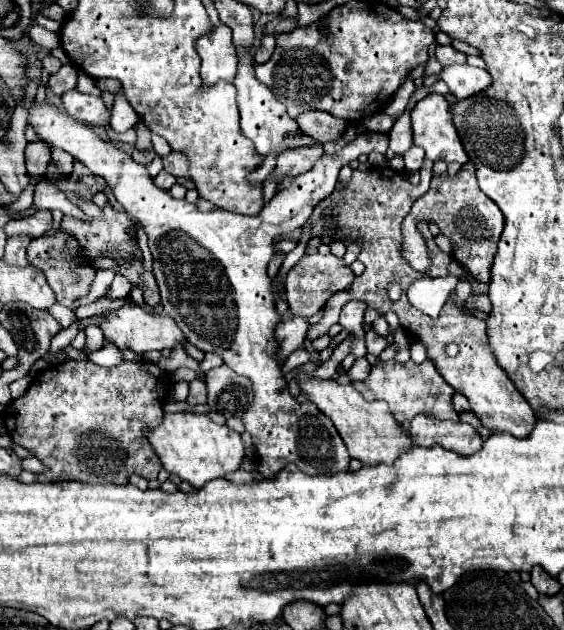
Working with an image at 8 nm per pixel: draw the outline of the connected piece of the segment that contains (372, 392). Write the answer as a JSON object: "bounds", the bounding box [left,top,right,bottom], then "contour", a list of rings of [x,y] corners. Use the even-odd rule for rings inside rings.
{"bounds":[352,360,458,422],"contour":[[[378,360],[372,368],[366,380],[352,382],[352,386],[366,398],[366,400],[384,400],[388,402],[394,418],[398,422],[410,422],[418,414],[426,414],[438,420],[458,420],[454,408],[452,408],[452,396],[454,390],[448,382],[444,382],[442,374],[436,370],[432,360],[426,360],[422,364],[416,364],[412,360],[408,362],[382,362]]]}

